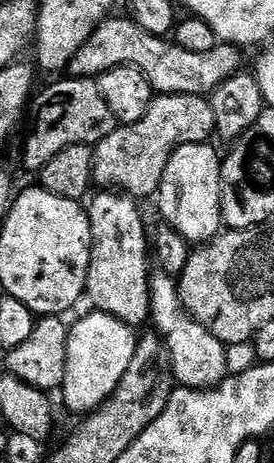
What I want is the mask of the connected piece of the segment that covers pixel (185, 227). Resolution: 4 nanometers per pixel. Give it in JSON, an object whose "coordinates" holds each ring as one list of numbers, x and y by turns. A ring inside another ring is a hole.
{"coordinates":[[210,142,178,147,177,152,168,160,168,168,164,168,162,183,156,195,163,220,175,230,173,233,179,239,187,238,193,244,205,244,217,238,224,230,220,192,222,158,212,147]]}

